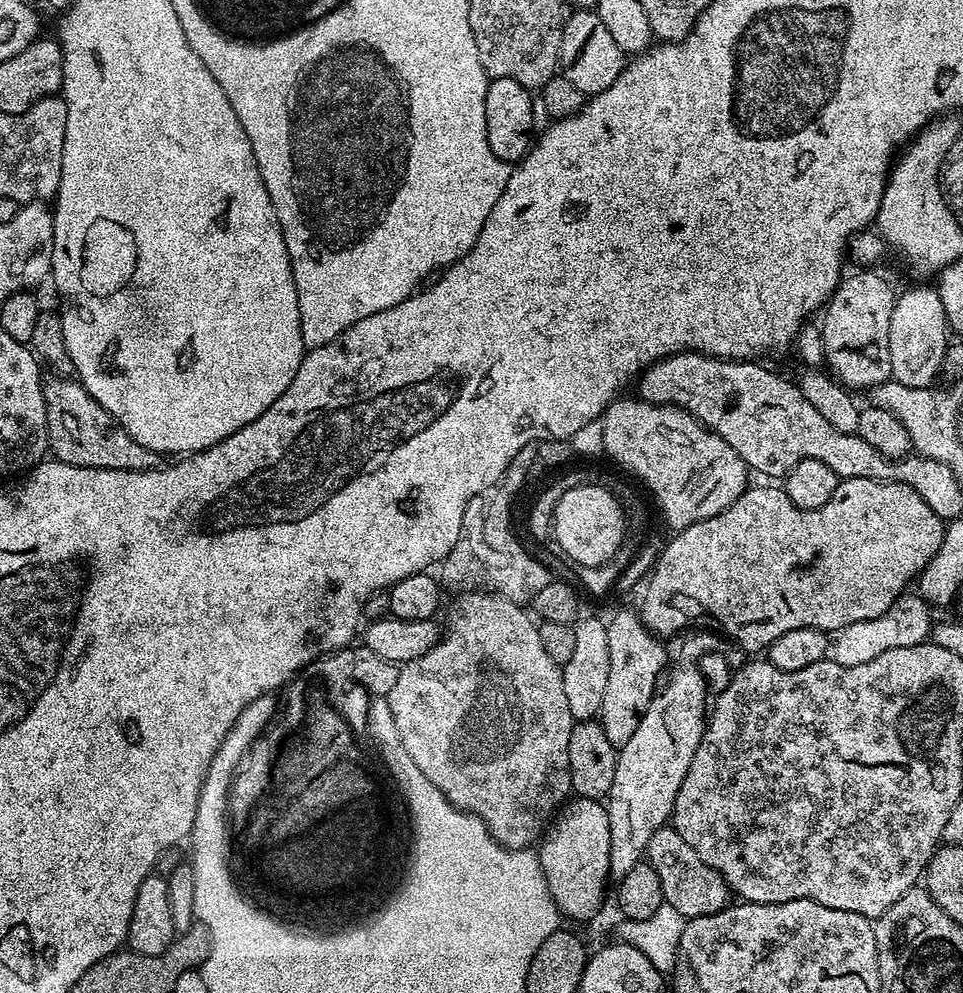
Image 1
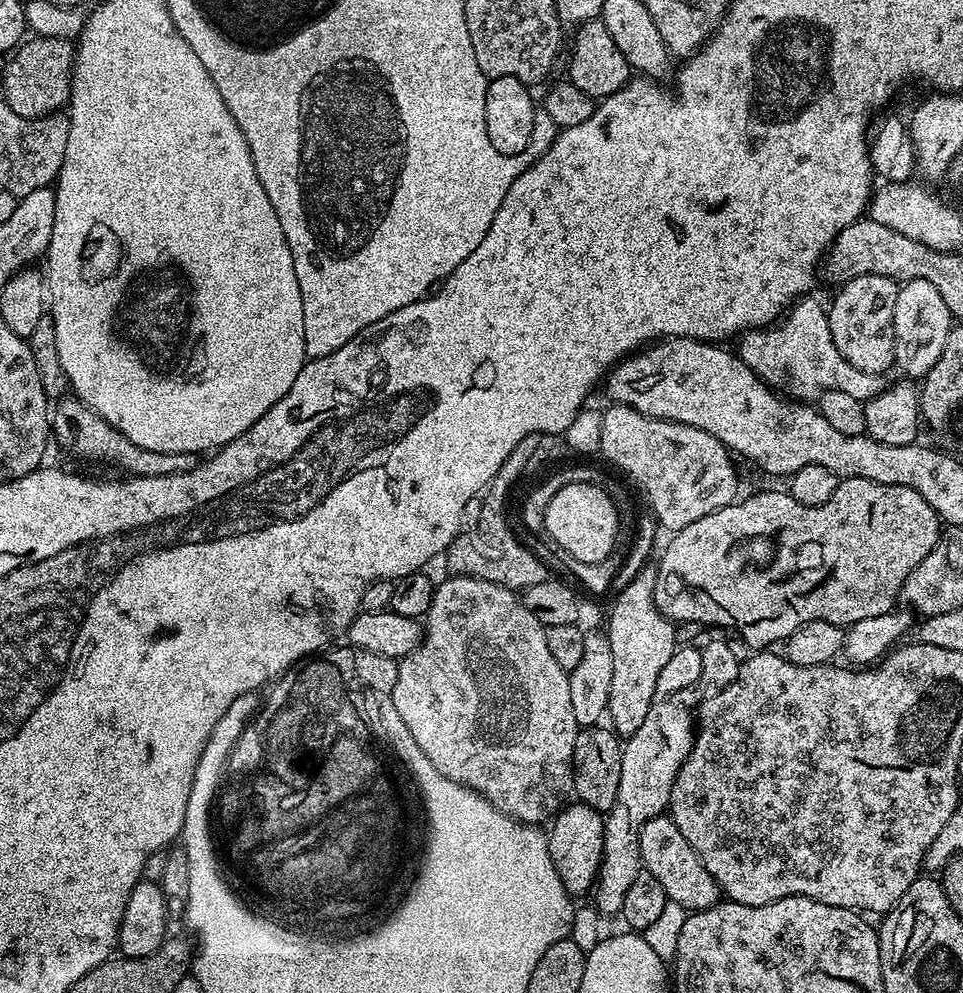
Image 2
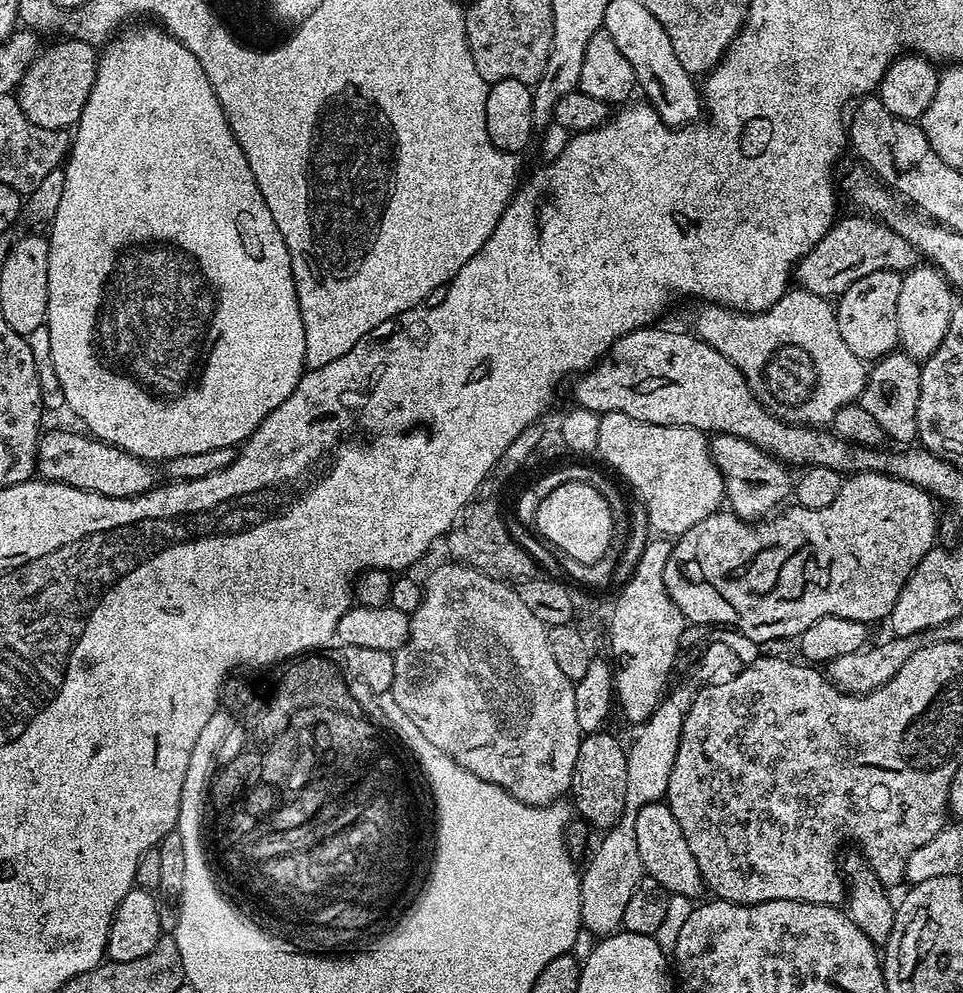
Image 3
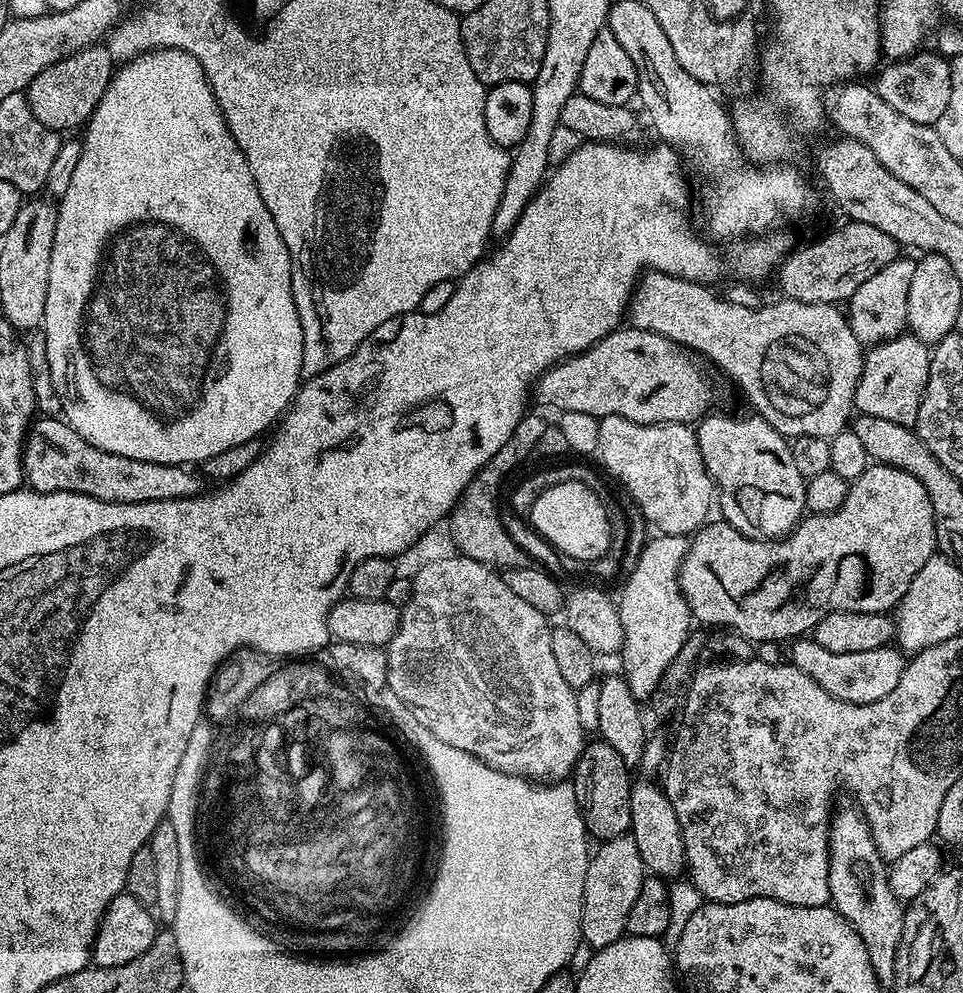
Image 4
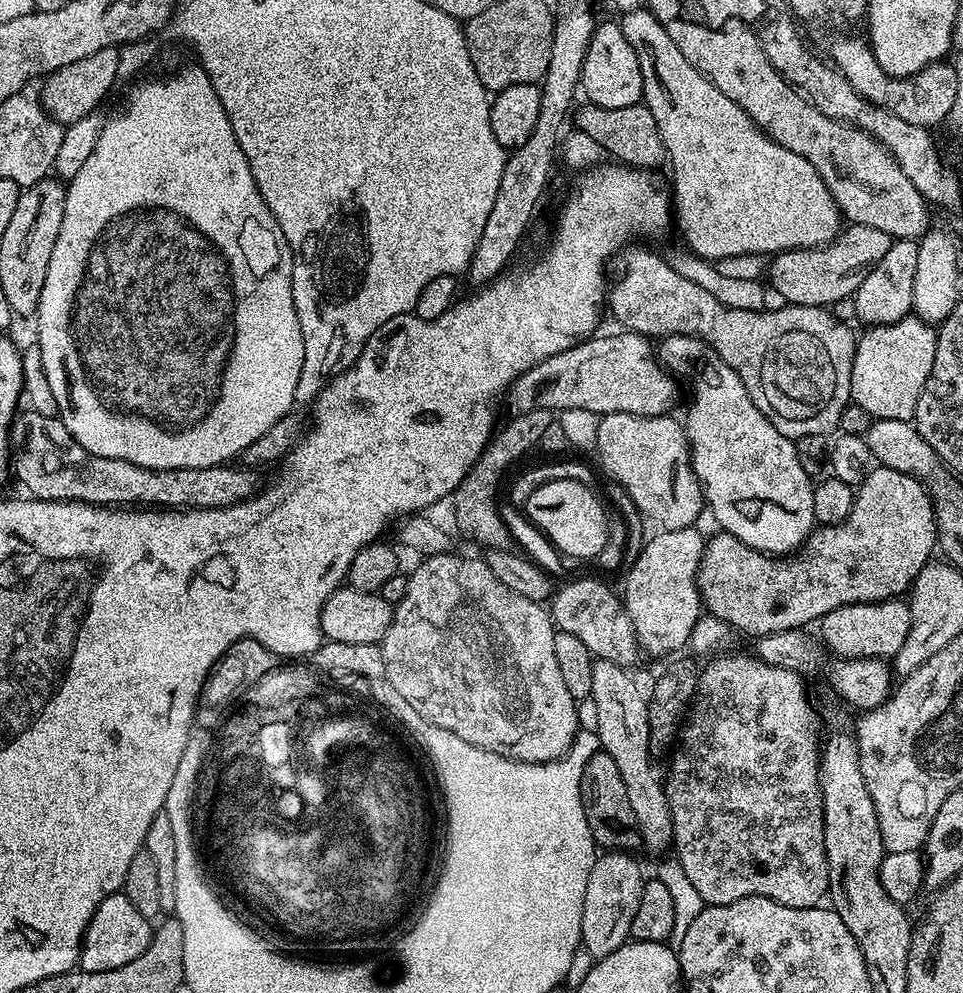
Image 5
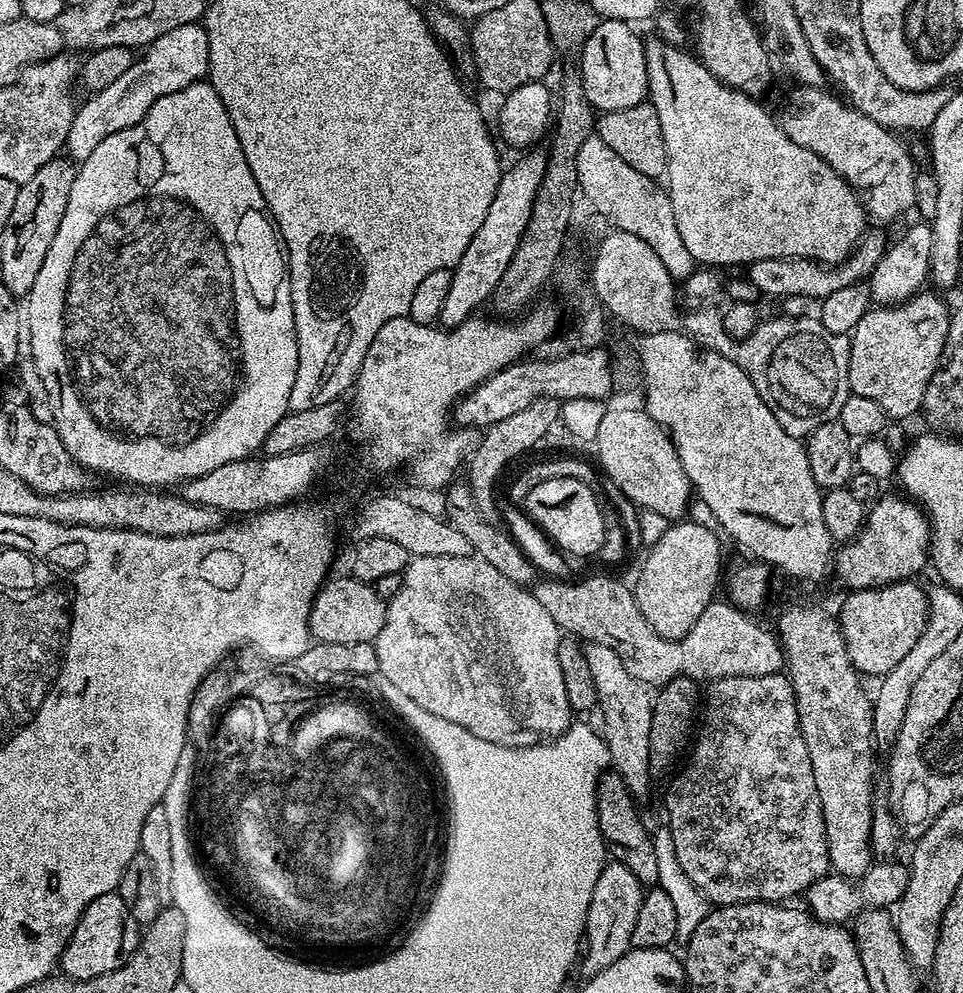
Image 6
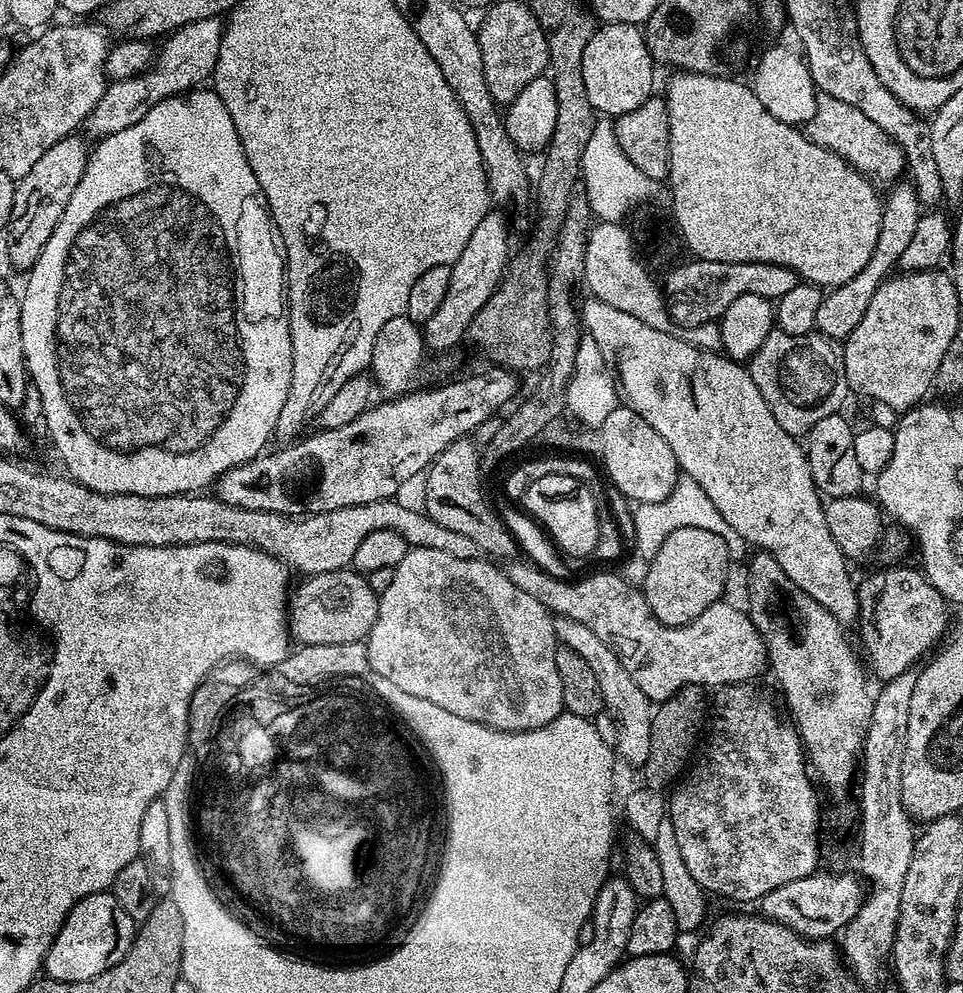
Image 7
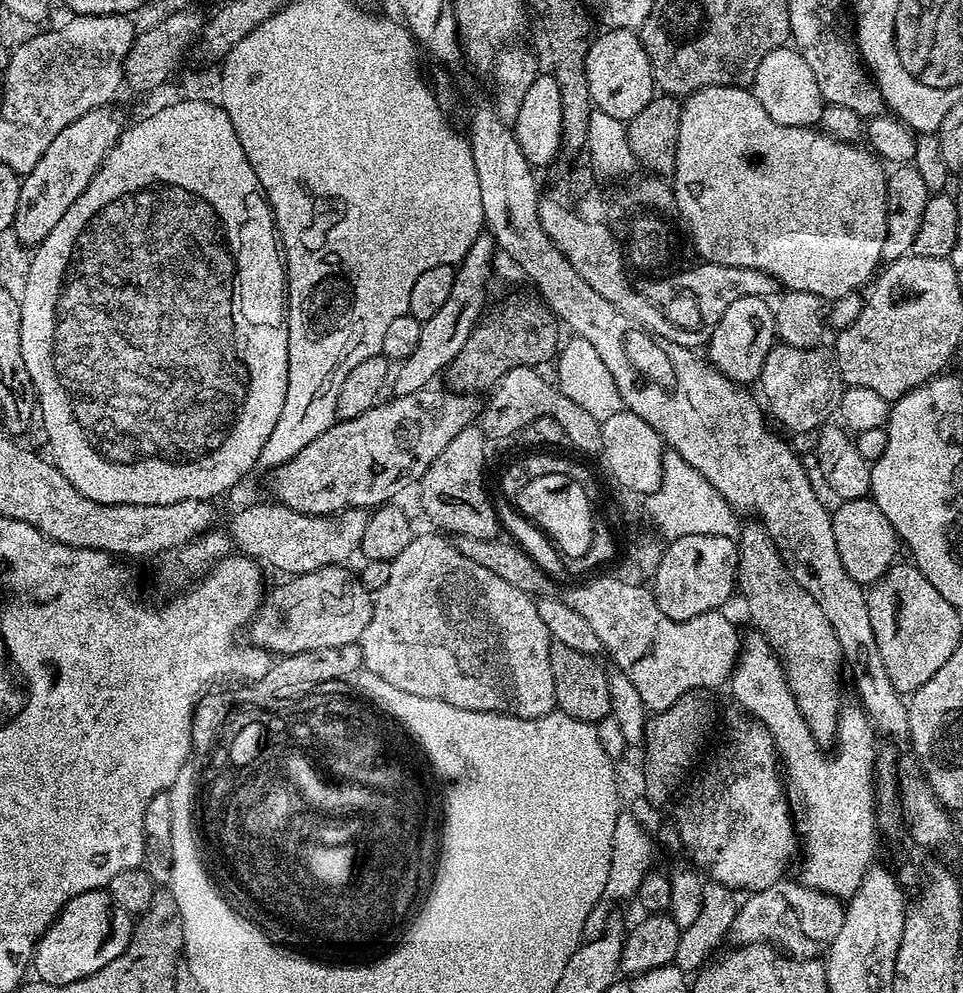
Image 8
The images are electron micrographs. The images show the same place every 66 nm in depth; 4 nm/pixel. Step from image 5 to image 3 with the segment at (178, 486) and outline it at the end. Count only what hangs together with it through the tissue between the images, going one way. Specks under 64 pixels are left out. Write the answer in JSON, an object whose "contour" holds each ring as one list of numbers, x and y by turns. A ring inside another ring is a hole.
{"contour":[[56,428,53,432,45,431,41,435,40,444,36,448,36,472,43,479,74,486,78,490,90,490,110,498,141,496,156,487,158,468,155,463,132,456,126,450,107,444,105,440,97,440,80,432]]}

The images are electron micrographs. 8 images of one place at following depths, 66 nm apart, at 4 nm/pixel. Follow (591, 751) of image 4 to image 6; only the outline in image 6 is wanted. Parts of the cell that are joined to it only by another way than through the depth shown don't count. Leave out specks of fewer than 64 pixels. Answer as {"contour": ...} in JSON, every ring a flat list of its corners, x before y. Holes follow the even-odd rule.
{"contour":[[605,770,600,775,600,781,596,787,596,813,607,855,615,863,626,866,626,870,630,870,634,878,638,878,640,884,656,886,658,885,658,870,654,866,652,832,644,825,636,804,637,801,628,793,626,782,616,771]]}

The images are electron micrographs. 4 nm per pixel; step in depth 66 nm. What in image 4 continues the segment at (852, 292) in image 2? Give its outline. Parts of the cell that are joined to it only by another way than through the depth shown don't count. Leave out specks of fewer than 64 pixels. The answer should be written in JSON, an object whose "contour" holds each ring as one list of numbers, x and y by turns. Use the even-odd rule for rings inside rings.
{"contour":[[897,258,888,266,882,266,878,274,866,278,866,282,862,282,858,290,854,290,852,297,846,301,848,325,861,346,881,344,896,336,905,335,908,326,906,298,910,290,910,278,914,278,916,260,904,259]]}

